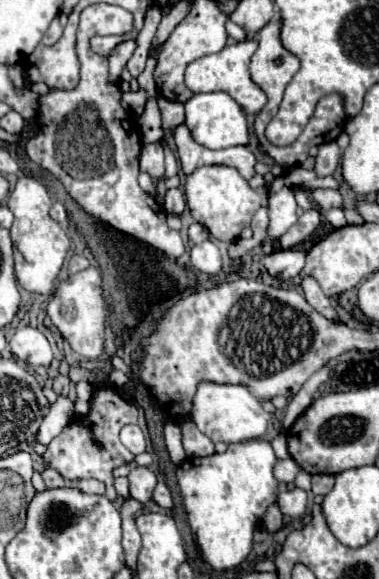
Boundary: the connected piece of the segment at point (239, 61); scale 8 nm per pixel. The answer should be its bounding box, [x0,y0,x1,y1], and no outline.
[186,41,266,115]

